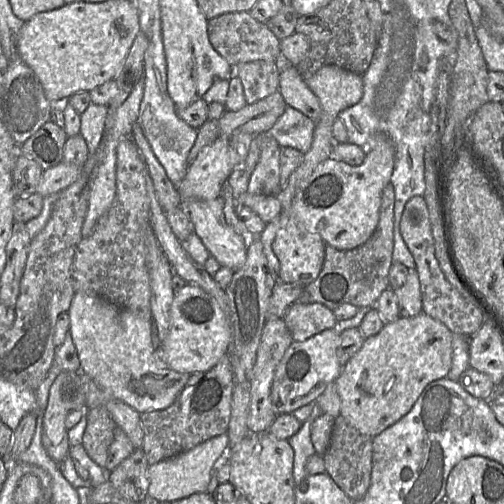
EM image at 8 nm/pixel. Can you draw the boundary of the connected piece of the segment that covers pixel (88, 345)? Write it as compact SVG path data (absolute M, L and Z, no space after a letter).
M84 291L76 292L68 314L70 331L80 358L82 375L91 378L106 392L140 413L163 410L174 403L191 374L172 370L164 360L158 357L158 350L153 344L153 319L145 319L95 293Z

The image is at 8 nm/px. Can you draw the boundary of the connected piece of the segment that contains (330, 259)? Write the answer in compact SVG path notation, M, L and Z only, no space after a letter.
M388 183L382 194L379 222L371 238L352 250L338 250L330 245L325 247L324 264L318 277L304 287L298 301L321 303L332 311L342 304L357 307L373 307L380 295L389 288L394 249L394 186Z

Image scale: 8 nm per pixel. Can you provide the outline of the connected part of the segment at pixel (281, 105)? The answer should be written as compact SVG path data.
M279 91L238 111L225 111L218 120L220 136L230 138L234 133L249 133L257 136L269 132L287 104Z

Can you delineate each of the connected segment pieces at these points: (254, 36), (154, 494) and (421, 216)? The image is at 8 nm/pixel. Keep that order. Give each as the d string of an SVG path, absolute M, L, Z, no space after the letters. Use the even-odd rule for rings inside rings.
M228 12L208 20L208 38L213 48L233 67L256 60L281 62L280 40L249 12Z
M227 433L211 438L175 457L150 465L148 496L158 501L173 502L195 493L207 492L211 472L215 462L222 455L228 455L229 437Z
M414 196L406 203L400 222L400 232L415 260L415 269L420 280L423 312L443 323L454 334L474 335L482 326L485 318L472 299L465 299L441 270L435 256L429 211L423 196Z

